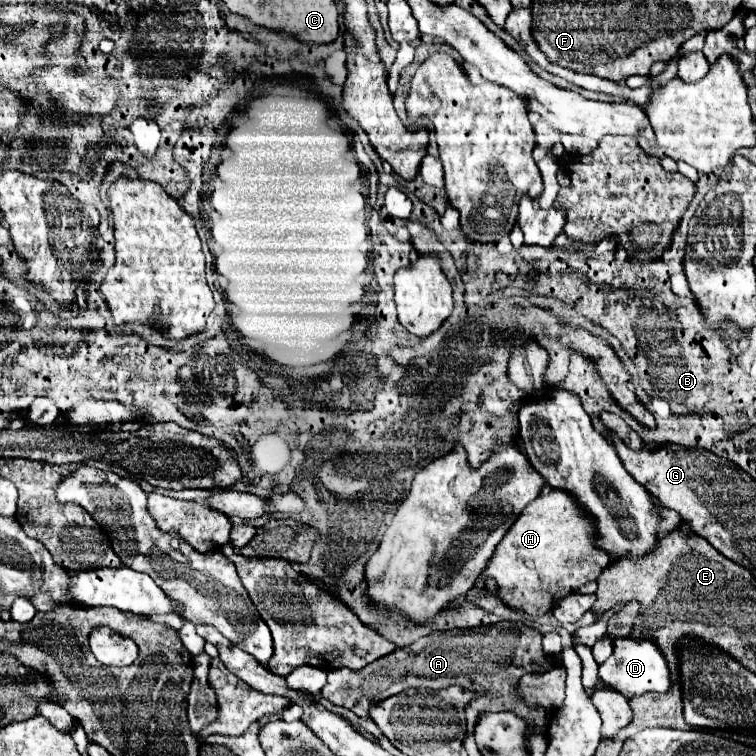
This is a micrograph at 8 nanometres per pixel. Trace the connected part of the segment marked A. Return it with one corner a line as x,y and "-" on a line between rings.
515,622
511,626
493,624
479,626
471,630
449,630
433,632
419,638
407,648
397,648
395,652
371,662
369,666
353,672
349,668
339,668
329,672
327,684
321,690
321,696
331,704
353,710
361,718
369,718
373,704
383,702
389,696
395,696
407,688
449,688
451,684
475,692
475,702
465,710
467,730
473,732
473,722
481,712
513,712
527,722
525,742
529,748
529,738
533,732
543,732
547,728
547,710
543,706
529,706
523,700
517,700
517,682
527,672
547,672
553,668
553,658
543,652
539,630

